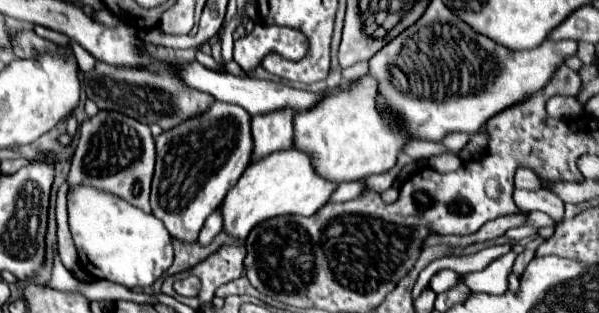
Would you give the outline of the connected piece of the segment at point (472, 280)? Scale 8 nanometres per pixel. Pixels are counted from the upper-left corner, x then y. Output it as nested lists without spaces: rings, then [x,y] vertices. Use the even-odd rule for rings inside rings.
[[[513,244],[511,252],[499,256],[493,260],[485,270],[463,274],[465,286],[469,286],[473,292],[489,292],[489,294],[501,294],[507,290],[507,274],[511,272],[513,260],[517,254],[523,252],[521,244]]]

